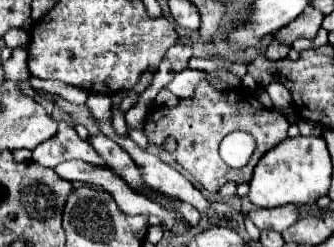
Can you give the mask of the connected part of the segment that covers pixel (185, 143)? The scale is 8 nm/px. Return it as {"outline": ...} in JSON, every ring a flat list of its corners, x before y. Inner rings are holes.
{"outline":[[199,83,197,95,193,99,181,99,177,107,159,107,157,105,145,117,145,133,147,133,149,141,155,145,163,145,165,137,173,135,177,139,177,149,171,157,177,159,177,163,187,173,191,173,207,191,219,191,227,181,239,183,239,177,241,177,241,183,249,183,257,161,269,149,273,149,283,139,287,139,287,129,289,129,289,121,285,119,285,115,263,107,251,91,241,87,239,91,233,91,233,99,231,99,231,95,219,93,207,83],[237,129,251,133,257,141,257,149,245,167,231,169,229,165,225,165,221,161,217,149,219,149,221,139,227,133,237,131]]}

